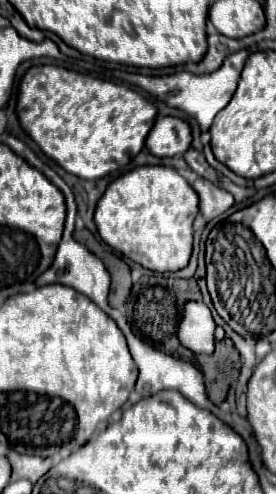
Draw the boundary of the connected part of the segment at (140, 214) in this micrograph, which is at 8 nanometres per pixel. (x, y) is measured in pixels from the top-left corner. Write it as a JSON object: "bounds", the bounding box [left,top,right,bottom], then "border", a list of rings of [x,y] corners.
{"bounds":[94,165,198,271],"border":[[[144,165],[116,177],[96,203],[94,223],[100,239],[134,263],[154,271],[178,271],[192,253],[192,223],[198,215],[198,195],[176,169]]]}

